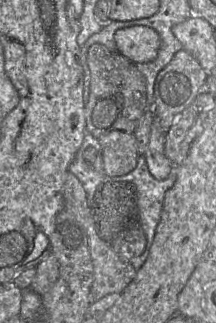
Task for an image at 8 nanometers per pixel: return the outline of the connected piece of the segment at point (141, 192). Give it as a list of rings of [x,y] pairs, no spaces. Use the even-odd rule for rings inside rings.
[[[139,155],[135,168],[122,176],[107,178],[115,181],[130,182],[135,186],[138,206],[138,223],[146,237],[146,248],[139,256],[130,259],[130,263],[138,270],[145,262],[157,225],[161,218],[164,195],[176,181],[175,170],[165,179],[157,180],[149,172],[144,155]]]

